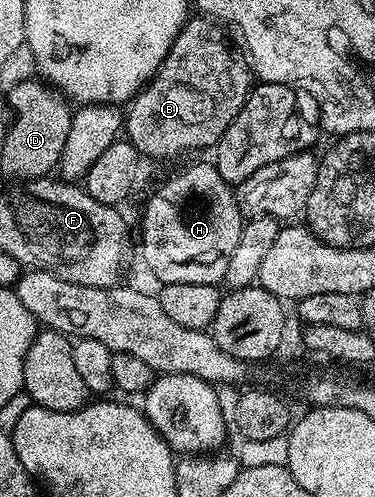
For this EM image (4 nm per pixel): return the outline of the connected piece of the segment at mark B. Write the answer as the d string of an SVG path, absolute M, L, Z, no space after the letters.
M208 17L190 18L175 37L163 65L128 104L123 131L146 160L169 159L196 147L216 148L227 125L243 109L255 76L248 62L233 52L224 34Z

